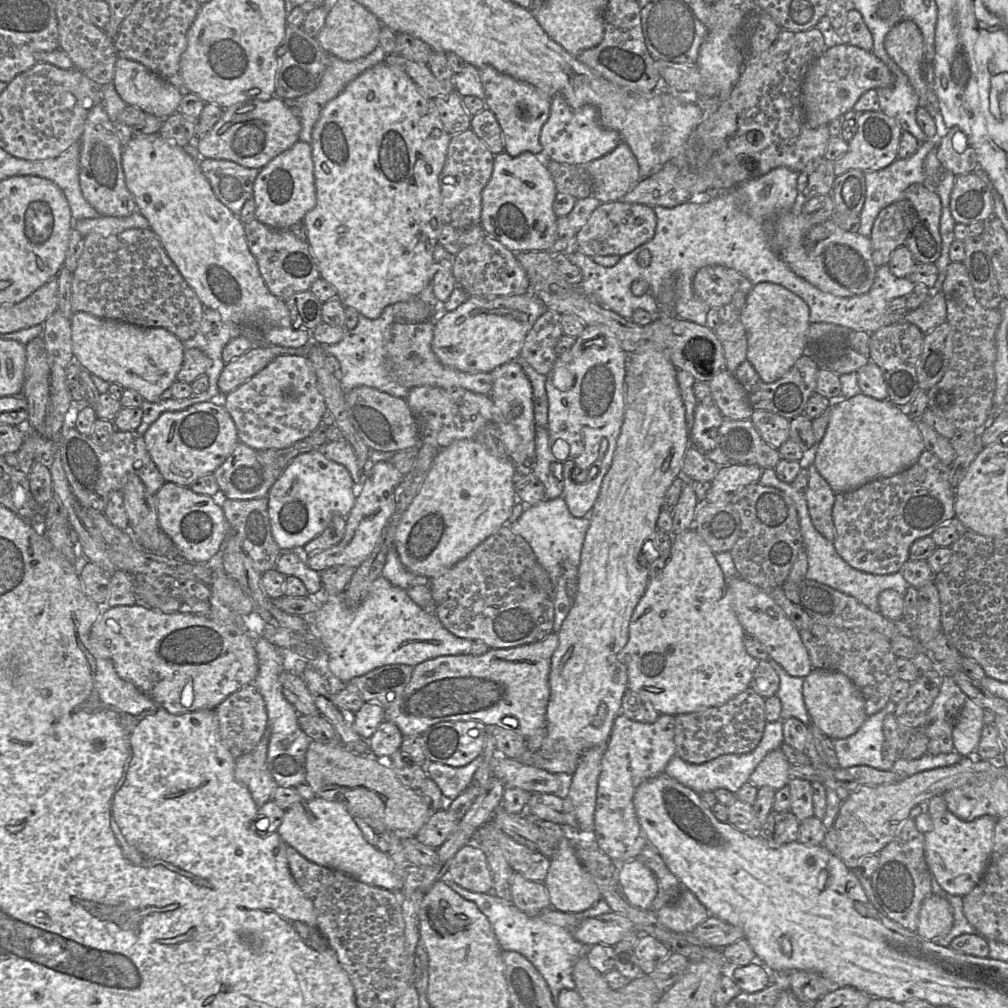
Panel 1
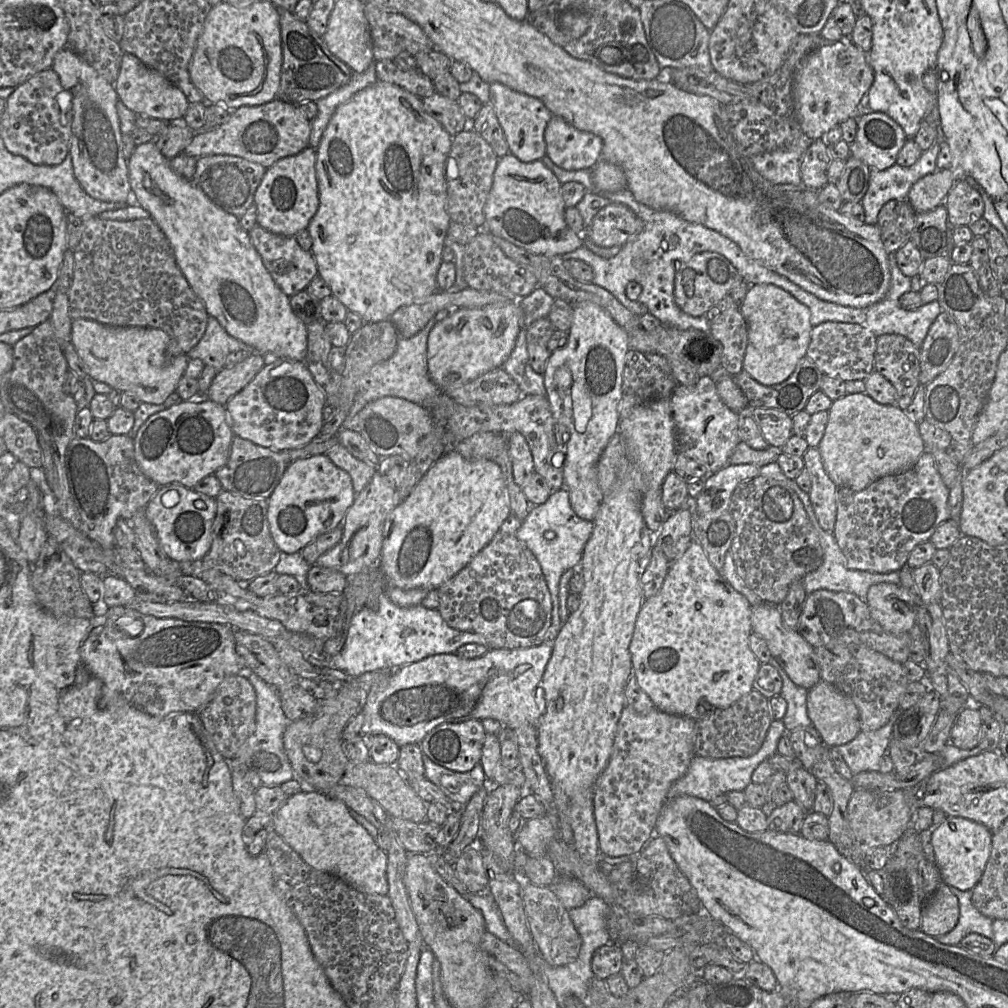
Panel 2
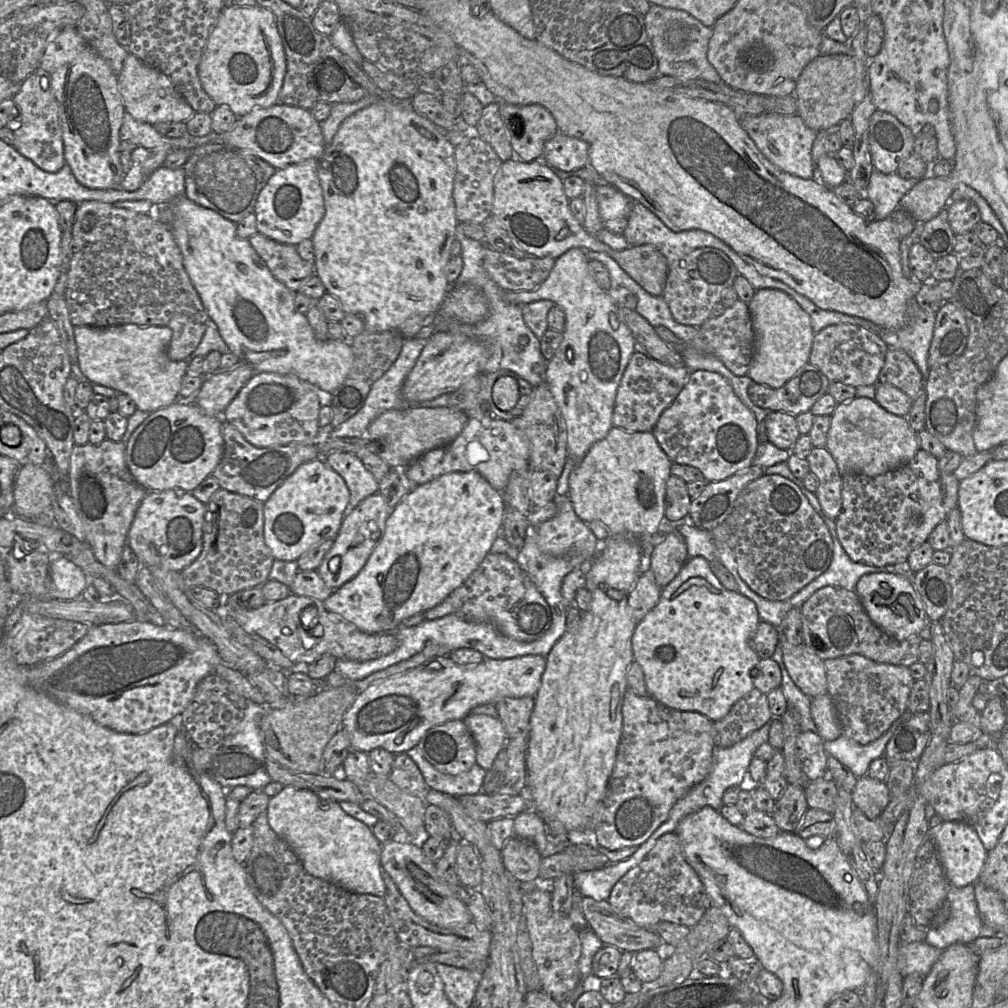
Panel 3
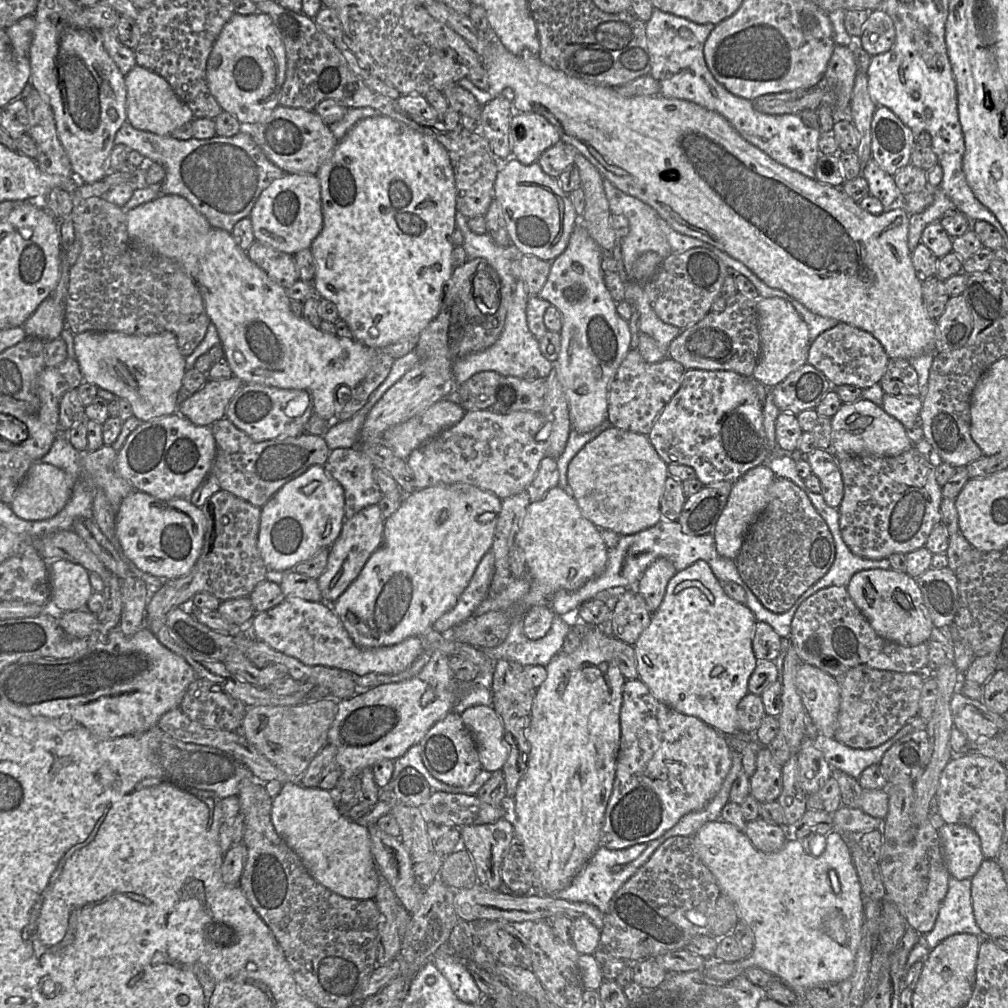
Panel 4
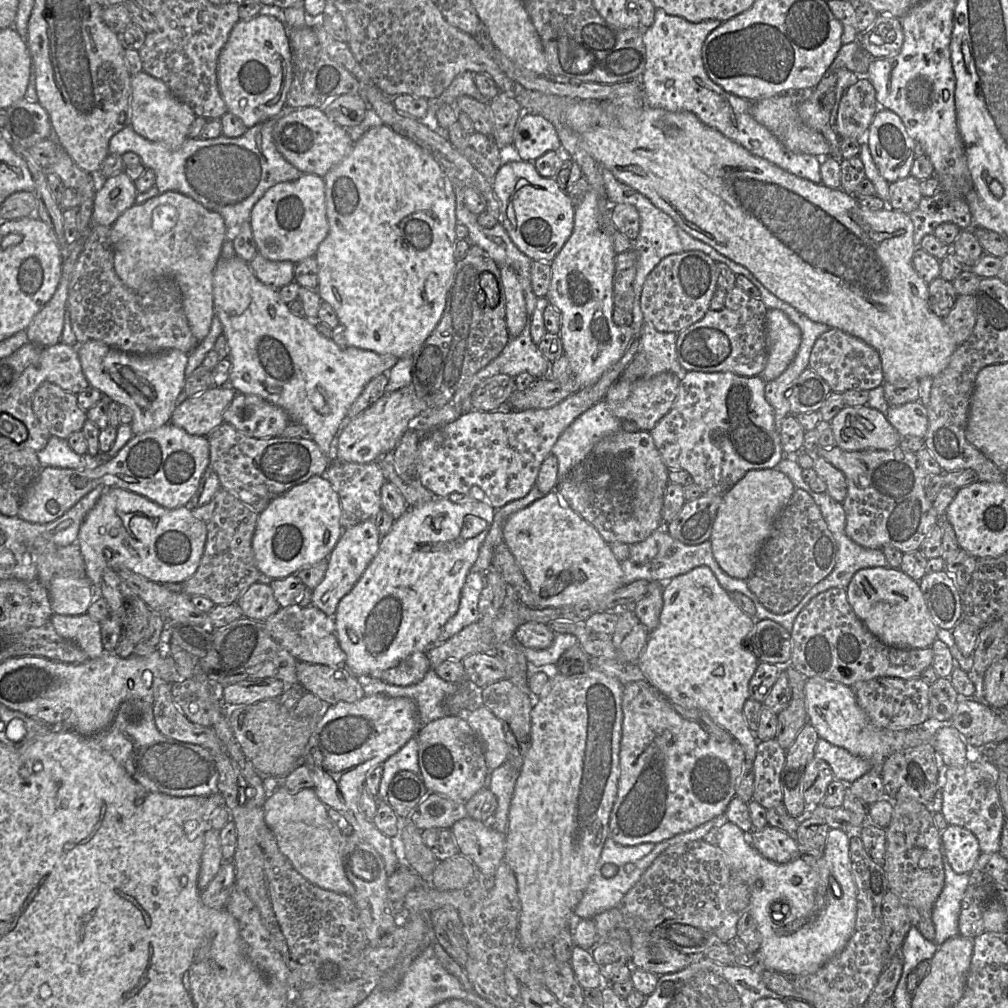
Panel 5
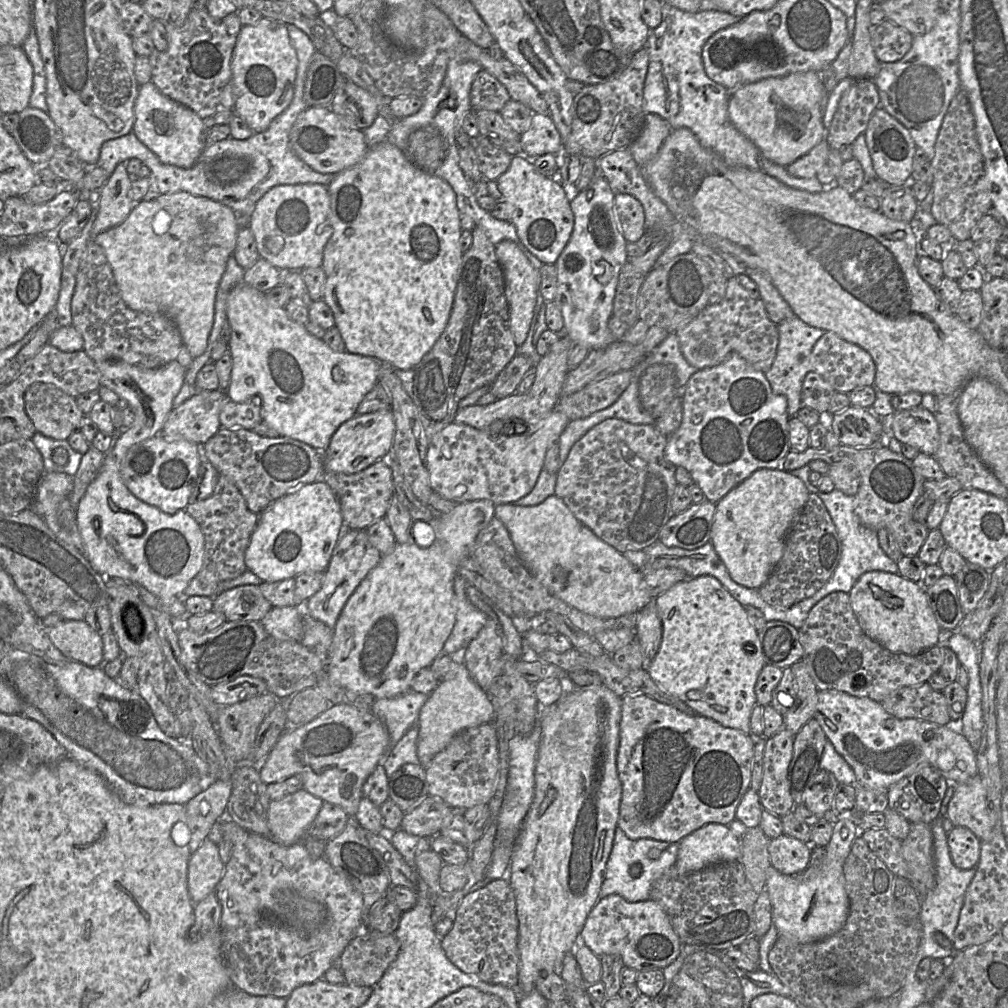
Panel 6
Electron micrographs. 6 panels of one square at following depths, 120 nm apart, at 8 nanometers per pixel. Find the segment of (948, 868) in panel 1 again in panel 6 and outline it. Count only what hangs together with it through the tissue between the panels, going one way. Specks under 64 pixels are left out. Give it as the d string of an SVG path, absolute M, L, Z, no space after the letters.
M954 826L947 833L949 855L953 864L962 870L976 868L981 841L968 828Z

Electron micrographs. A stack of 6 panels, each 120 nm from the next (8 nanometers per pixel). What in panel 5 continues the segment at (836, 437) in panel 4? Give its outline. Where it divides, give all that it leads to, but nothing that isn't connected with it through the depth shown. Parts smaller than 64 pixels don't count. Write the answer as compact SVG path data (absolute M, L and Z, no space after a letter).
M868 405L844 406L830 424L836 446L846 451L889 450L901 440L886 416Z

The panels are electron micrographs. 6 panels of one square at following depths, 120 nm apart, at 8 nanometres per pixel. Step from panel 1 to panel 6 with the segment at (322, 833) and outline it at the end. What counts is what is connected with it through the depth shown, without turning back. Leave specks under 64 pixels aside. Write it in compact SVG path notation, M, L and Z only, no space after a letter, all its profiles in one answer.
M302 788L280 800L270 801L267 820L273 841L284 846L303 843L312 857L325 858L327 841L306 837L323 804L323 800Z

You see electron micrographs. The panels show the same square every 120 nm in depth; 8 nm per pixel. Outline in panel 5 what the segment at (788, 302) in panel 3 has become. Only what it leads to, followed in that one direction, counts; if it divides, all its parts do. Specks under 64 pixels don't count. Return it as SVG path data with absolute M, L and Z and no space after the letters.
M768 309L765 317L766 363L763 380L780 376L789 366L800 345L801 332L788 316L778 309Z

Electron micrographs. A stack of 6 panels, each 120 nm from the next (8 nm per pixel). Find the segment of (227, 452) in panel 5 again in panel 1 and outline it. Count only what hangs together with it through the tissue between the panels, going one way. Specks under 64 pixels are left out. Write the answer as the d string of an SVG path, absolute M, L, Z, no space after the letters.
M238 441L233 452L213 472L220 492L228 499L253 499L267 496L277 478L266 472L257 459L257 451Z

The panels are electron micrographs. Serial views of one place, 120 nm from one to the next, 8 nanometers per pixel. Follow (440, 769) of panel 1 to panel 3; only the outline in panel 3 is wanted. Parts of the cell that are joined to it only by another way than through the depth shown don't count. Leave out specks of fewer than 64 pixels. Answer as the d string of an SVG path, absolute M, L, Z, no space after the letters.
M418 746L406 752L420 769L428 789L451 796L475 795L482 791L482 785L487 771L474 764L469 771L459 775L439 772L421 754Z

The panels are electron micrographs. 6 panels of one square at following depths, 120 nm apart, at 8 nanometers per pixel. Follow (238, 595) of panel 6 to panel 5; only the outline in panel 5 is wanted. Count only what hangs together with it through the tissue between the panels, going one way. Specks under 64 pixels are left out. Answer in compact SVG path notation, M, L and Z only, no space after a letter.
M258 581L249 586L236 603L243 617L256 621L265 621L280 608L270 585Z

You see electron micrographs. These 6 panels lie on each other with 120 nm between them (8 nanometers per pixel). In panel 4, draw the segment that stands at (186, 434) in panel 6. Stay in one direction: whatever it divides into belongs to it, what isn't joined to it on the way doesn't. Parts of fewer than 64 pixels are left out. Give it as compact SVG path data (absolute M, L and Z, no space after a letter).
M232 375L229 378L211 380L178 406L178 413L198 426L211 426L225 417L226 408L235 393L245 383Z

